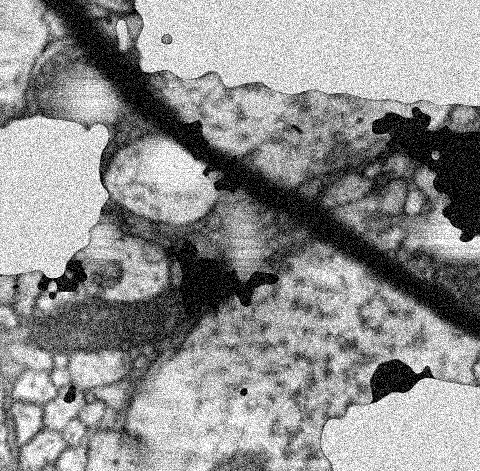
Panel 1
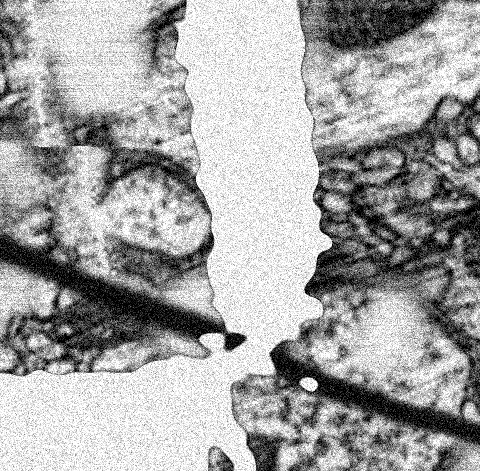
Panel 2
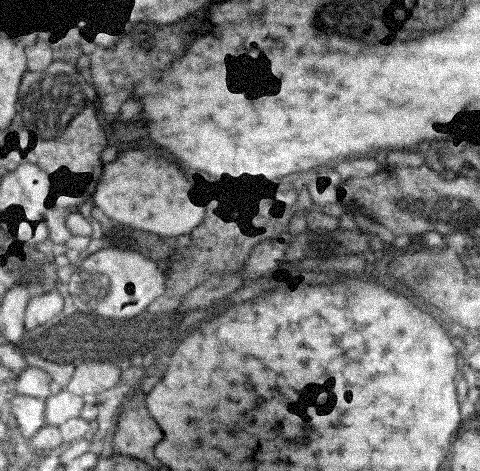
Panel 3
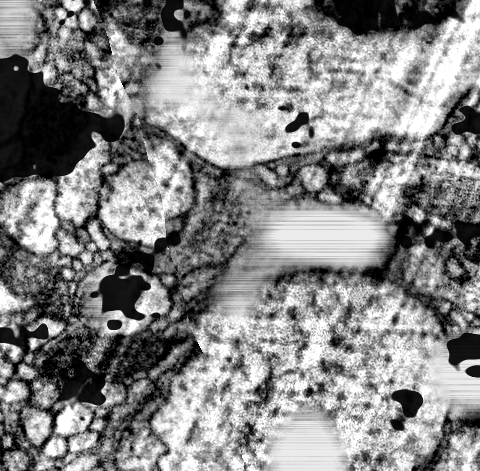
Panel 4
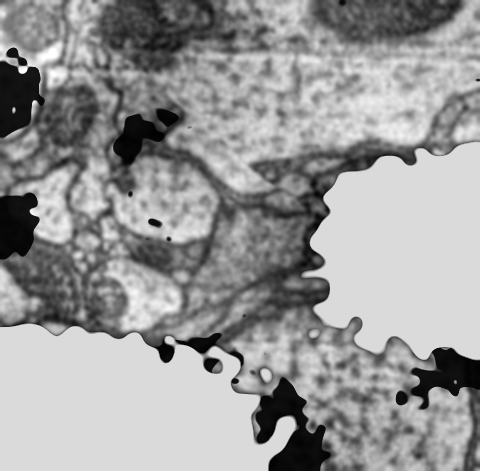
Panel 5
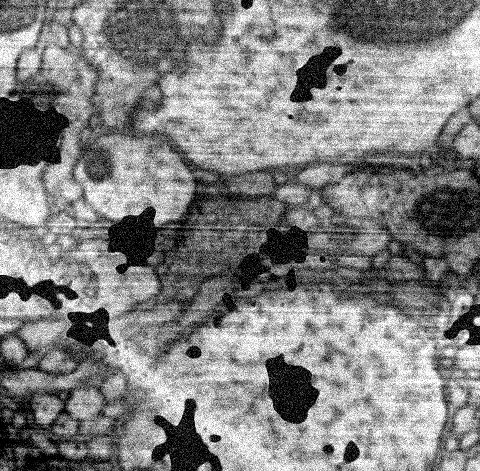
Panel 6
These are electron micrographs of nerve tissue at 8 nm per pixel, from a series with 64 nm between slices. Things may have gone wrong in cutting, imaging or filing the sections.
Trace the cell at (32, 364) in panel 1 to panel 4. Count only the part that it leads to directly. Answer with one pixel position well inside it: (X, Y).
(2, 369)

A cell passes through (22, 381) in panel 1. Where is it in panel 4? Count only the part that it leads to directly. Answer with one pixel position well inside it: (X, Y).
(44, 393)

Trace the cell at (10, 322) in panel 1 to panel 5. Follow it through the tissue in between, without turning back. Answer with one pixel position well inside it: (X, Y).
(20, 277)

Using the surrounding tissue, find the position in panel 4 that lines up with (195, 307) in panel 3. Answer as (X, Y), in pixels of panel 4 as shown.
(190, 291)

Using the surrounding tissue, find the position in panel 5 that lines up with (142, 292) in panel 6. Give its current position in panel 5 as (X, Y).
(170, 308)

